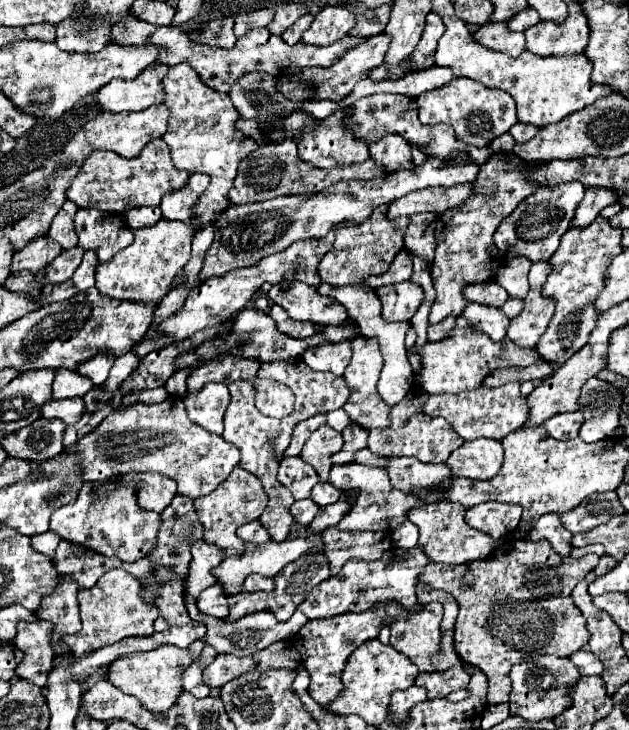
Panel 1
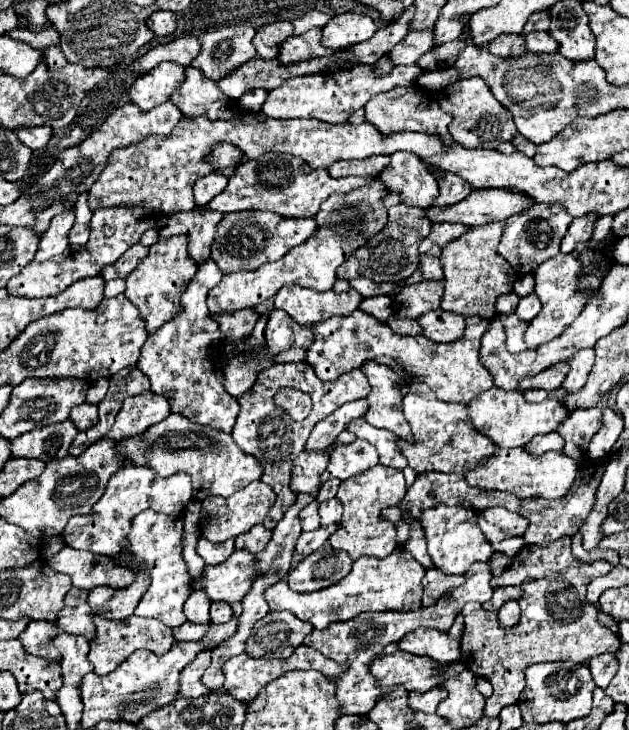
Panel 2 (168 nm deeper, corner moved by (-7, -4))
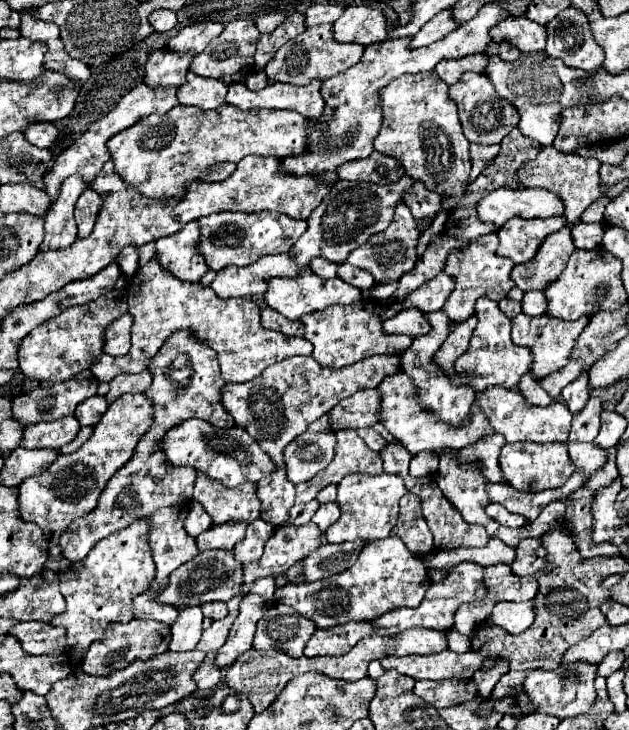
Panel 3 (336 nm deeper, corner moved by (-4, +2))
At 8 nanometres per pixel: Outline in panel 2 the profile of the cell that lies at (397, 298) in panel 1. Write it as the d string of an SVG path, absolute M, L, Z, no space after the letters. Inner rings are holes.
M423 280L419 284L411 284L401 288L399 294L393 296L393 312L399 318L417 320L427 310L437 310L441 304L443 280Z

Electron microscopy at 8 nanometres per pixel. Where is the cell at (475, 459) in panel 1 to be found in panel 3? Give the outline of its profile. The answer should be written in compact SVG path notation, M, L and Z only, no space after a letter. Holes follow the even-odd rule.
M562 442L554 444L506 444L500 452L500 468L506 484L520 492L542 492L548 488L560 488L574 472L574 462L568 456L568 448Z

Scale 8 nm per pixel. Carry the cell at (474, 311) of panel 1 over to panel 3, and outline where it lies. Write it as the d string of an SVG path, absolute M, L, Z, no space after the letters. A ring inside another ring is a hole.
M518 314L512 318L512 342L518 346L532 348L534 358L536 358L536 376L542 378L550 372L556 372L558 368L566 366L566 360L570 360L570 350L574 348L576 338L586 328L586 324L588 324L586 316L582 316L580 320L574 320L574 322L564 322L564 320L550 318L550 316L530 318L526 314Z

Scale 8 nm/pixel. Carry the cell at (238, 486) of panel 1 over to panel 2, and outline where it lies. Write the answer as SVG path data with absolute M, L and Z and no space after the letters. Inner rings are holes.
M261 480L251 482L249 486L245 486L243 490L235 492L229 498L205 498L201 502L203 504L203 510L201 510L203 538L207 538L211 542L225 542L227 538L237 538L239 534L249 532L255 524L261 524L265 520L273 502L275 502L273 490Z

